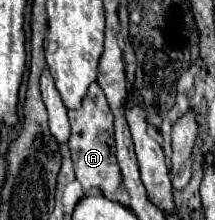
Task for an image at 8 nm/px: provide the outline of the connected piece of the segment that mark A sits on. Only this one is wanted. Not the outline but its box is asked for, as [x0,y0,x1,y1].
[69,83,123,195]

